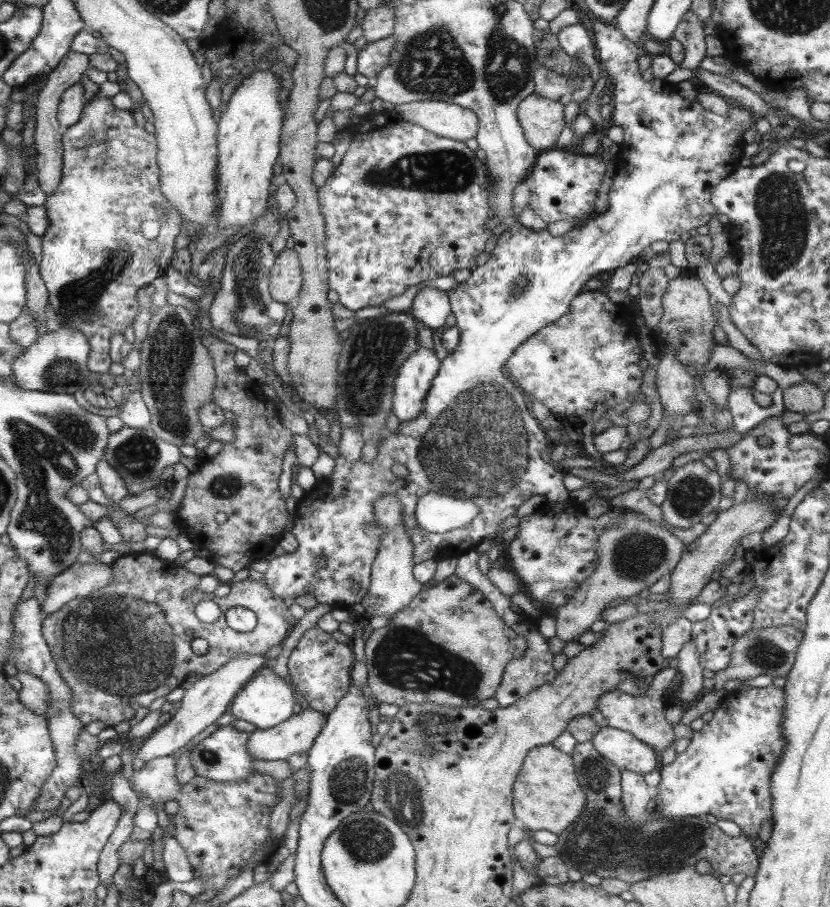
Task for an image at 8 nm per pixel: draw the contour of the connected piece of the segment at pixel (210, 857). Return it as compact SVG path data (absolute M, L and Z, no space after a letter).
M256 772L243 780L235 782L213 782L203 776L195 775L181 786L177 794L177 813L174 816L175 840L184 850L191 865L193 876L200 878L205 890L223 888L225 881L233 876L251 858L255 850L261 848L268 840L268 828L271 810L277 803L276 781L271 776Z

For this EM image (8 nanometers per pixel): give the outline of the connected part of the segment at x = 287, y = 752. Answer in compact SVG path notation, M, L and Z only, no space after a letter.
M306 709L275 727L255 729L249 733L247 750L254 759L286 760L293 754L309 751L324 725L325 716L321 712Z

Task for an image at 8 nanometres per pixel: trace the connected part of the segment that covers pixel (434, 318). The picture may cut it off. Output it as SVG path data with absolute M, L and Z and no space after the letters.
M428 286L415 291L410 307L410 316L417 323L431 330L445 327L444 322L451 312L447 293Z

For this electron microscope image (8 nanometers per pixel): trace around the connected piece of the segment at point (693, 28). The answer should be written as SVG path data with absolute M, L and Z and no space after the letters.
M687 11L677 24L676 34L672 37L684 48L684 57L678 64L679 67L688 69L699 67L701 59L705 56L703 41L705 35L702 29L702 22L691 11Z

